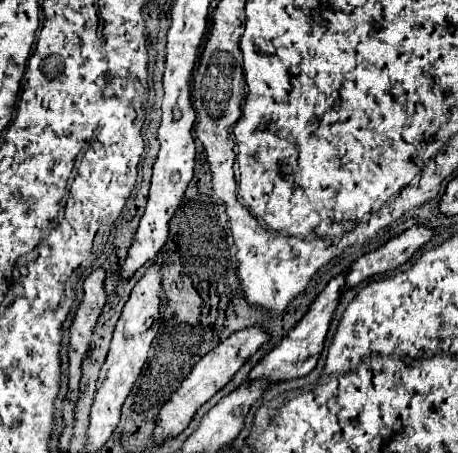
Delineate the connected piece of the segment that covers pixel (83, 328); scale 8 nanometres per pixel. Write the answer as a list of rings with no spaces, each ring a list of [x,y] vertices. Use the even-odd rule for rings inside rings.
[[[97,268],[85,278],[85,296],[83,302],[75,314],[73,326],[71,326],[71,346],[69,346],[69,374],[81,374],[83,358],[89,352],[89,342],[93,338],[97,320],[107,304],[107,292],[105,292],[105,270]]]

